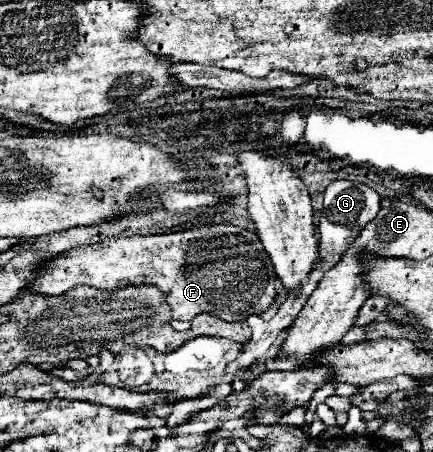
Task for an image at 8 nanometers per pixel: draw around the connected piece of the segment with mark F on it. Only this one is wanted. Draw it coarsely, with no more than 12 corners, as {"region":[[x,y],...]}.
{"region":[[209,223],[57,255],[25,291],[157,285],[173,319],[269,309],[257,233]]}

